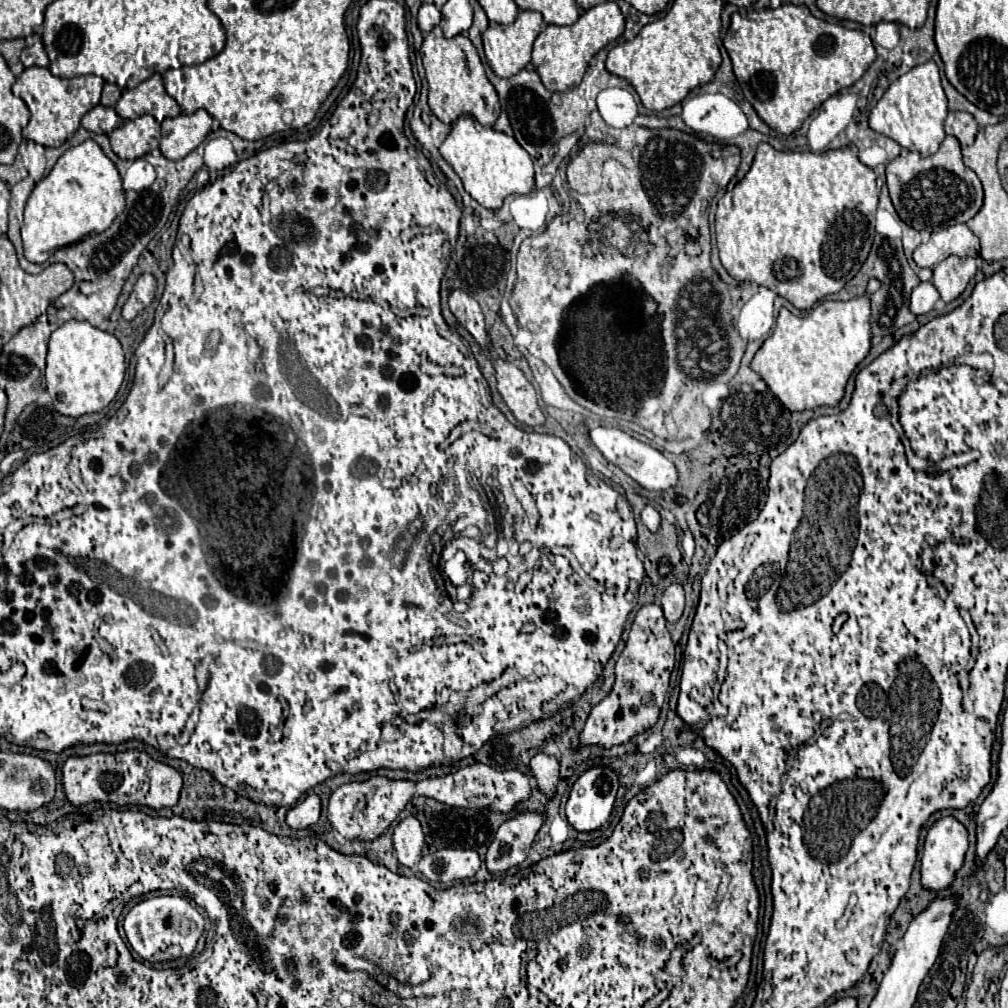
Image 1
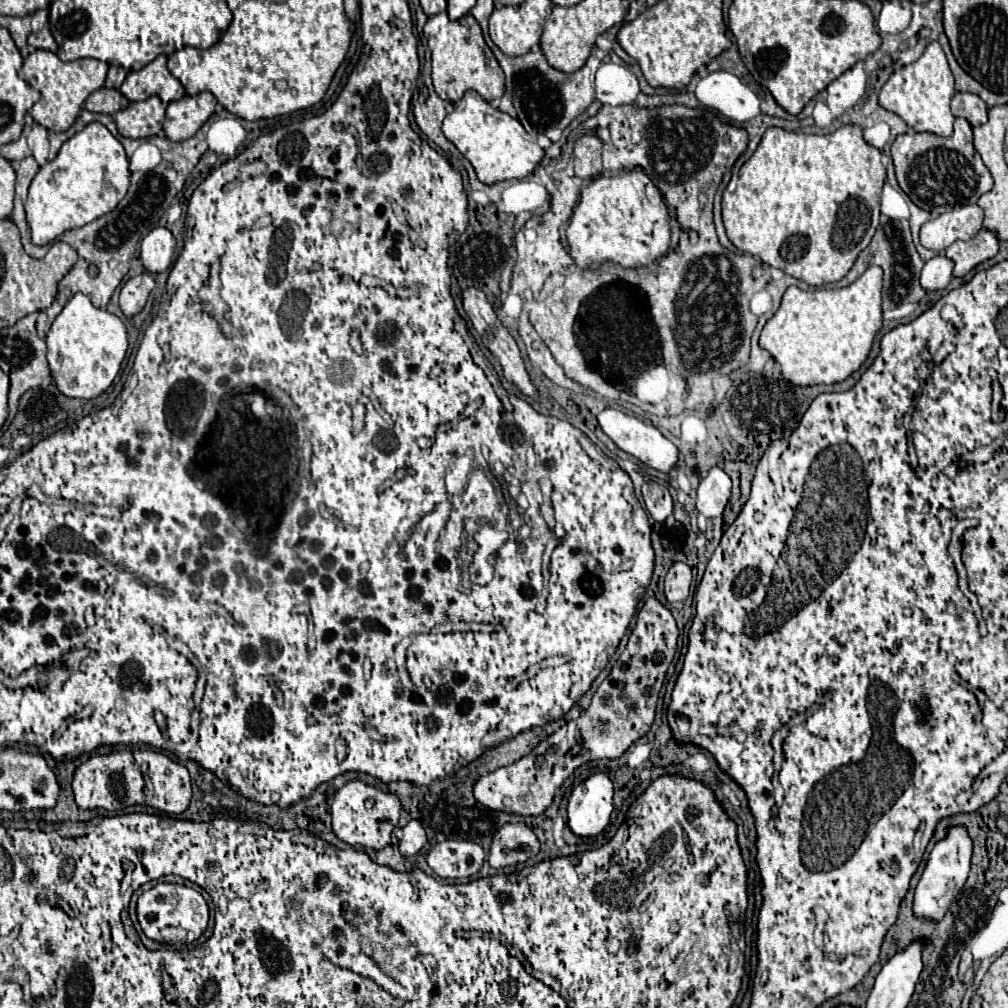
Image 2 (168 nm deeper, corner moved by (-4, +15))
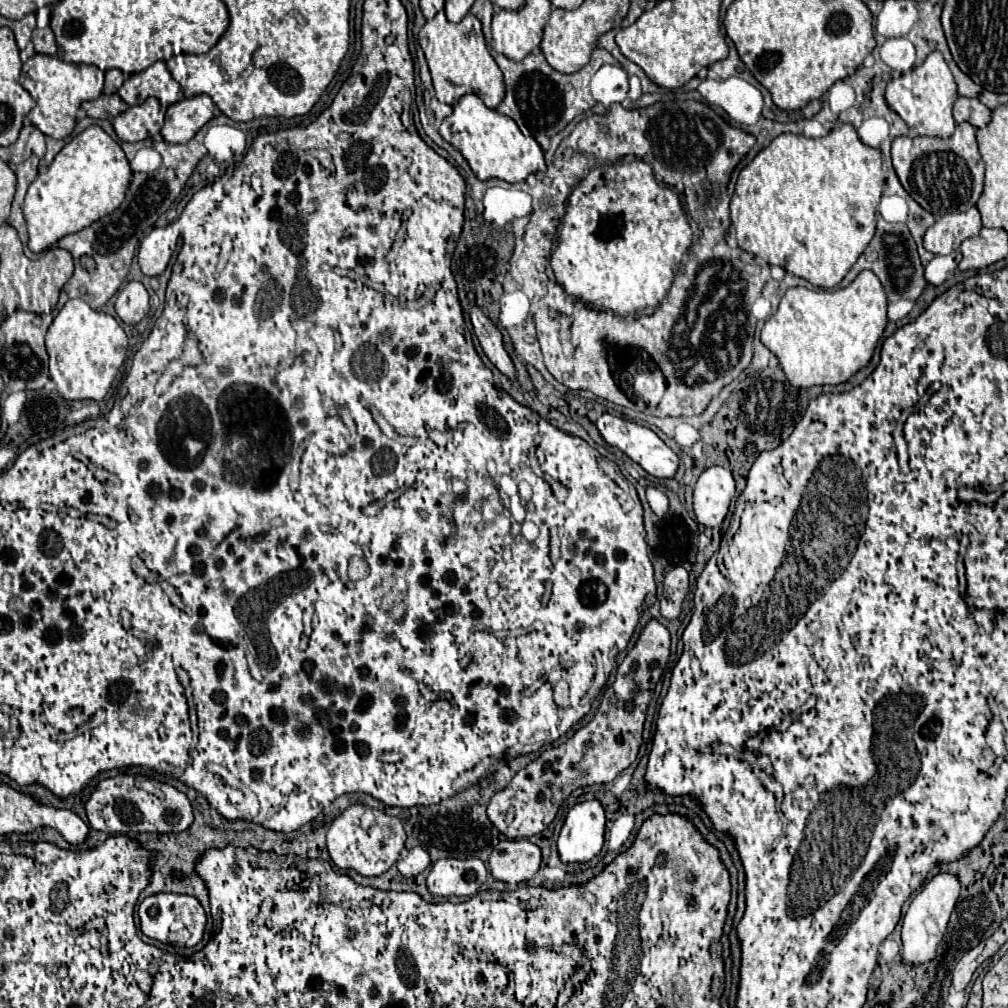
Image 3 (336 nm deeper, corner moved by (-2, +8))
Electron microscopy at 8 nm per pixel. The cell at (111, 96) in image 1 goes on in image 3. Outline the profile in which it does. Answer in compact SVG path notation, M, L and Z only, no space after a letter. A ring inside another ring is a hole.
M108 70L106 72L106 82L104 82L104 94L114 94L124 82L124 74L120 70Z

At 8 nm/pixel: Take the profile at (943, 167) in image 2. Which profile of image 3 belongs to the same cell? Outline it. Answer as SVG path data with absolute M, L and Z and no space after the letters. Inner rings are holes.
M968 122L956 126L950 138L898 136L892 142L894 170L906 192L936 218L948 212L964 212L976 206L984 186L984 162L976 144L976 128Z

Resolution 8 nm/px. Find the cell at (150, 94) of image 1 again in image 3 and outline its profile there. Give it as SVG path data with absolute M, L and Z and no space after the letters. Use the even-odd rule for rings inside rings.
M162 60L152 64L144 72L138 72L126 78L122 88L118 90L118 96L130 106L142 104L150 96L158 98L162 106L170 106L184 98L180 84L172 78L172 74L168 72Z

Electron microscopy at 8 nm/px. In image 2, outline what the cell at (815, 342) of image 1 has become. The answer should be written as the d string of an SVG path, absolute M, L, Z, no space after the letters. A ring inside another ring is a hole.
M870 265L862 277L844 289L812 289L800 291L798 287L788 287L780 309L768 319L760 335L760 347L766 349L774 361L780 365L782 375L802 387L810 385L834 385L852 375L868 357L874 337L882 327L882 309L880 309L880 291L882 291L882 267Z

